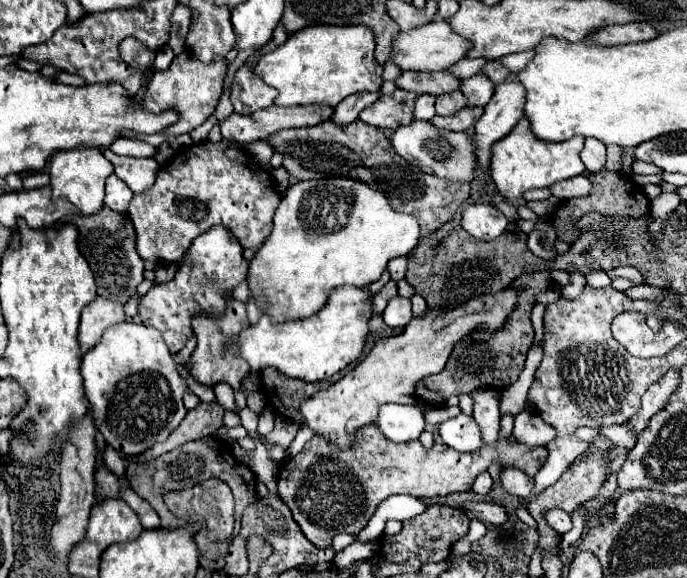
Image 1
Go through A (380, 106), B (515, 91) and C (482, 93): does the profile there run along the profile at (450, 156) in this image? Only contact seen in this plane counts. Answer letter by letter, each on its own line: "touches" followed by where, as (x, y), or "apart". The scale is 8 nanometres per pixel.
A: touches (404, 125)
B: touches (474, 154)
C: apart

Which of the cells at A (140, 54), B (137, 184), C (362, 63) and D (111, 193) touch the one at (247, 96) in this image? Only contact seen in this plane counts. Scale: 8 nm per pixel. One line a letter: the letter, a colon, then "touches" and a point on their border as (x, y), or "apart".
A: apart
B: apart
C: touches (266, 83)
D: apart

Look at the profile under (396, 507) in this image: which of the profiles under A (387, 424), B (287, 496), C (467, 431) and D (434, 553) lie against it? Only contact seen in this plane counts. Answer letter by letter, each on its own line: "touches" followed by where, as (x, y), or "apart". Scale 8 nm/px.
A: apart
B: touches (383, 501)
C: apart
D: touches (414, 516)

